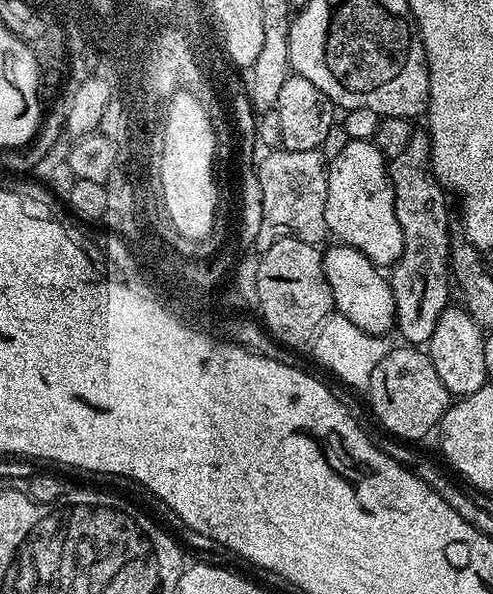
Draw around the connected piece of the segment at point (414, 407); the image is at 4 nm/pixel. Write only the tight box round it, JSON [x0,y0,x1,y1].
[366,344,450,444]

